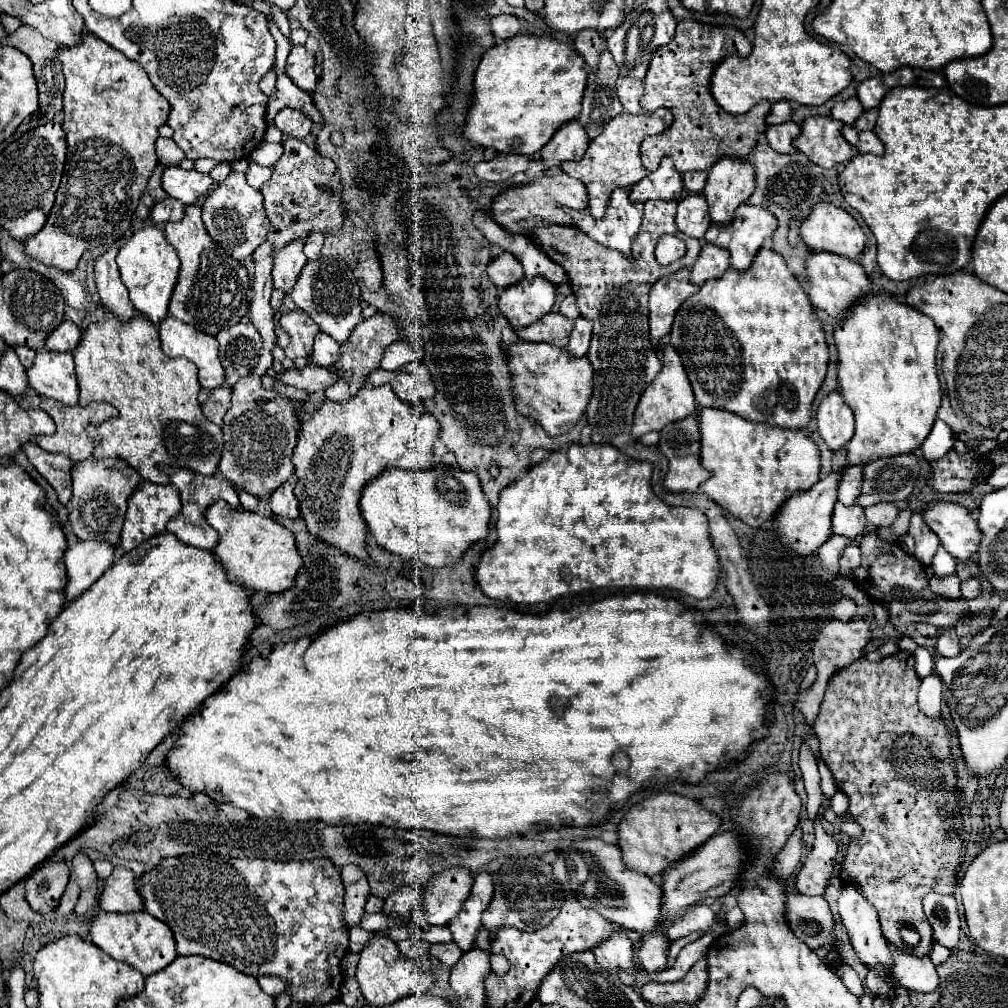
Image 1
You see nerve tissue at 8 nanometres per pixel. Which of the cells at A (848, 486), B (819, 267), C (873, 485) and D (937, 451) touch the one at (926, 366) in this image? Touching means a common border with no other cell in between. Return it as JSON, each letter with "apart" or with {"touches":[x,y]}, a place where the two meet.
{"A":{"touches":[855,464]},"B":{"touches":[854,304]},"C":{"touches":[888,456]},"D":{"touches":[928,433]}}

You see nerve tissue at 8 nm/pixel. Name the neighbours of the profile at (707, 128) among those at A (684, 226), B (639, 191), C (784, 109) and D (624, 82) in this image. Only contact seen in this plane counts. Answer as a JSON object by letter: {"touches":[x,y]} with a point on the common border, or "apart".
{"A":"apart","B":{"touches":[672,162]},"C":{"touches":[767,114]},"D":{"touches":[641,96]}}

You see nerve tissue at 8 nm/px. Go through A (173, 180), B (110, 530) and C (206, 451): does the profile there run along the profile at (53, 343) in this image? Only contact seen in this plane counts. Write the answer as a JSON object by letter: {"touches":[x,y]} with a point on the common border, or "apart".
{"A":"apart","B":"apart","C":{"touches":[78,341]}}

